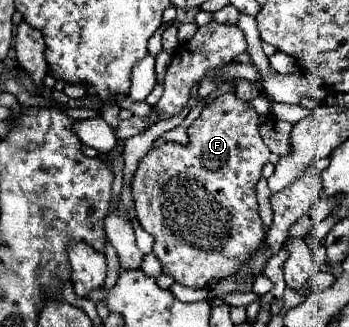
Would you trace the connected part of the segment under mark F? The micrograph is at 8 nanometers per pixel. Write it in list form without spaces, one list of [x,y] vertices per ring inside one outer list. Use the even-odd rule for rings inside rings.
[[[234,93],[216,97],[202,115],[188,127],[188,143],[180,145],[168,141],[150,149],[138,163],[132,195],[136,197],[138,221],[154,237],[152,253],[162,263],[162,273],[170,275],[176,283],[204,289],[210,281],[232,275],[236,267],[264,241],[264,227],[258,215],[256,183],[262,167],[268,163],[270,151],[258,131],[258,113],[250,103],[242,103]]]

